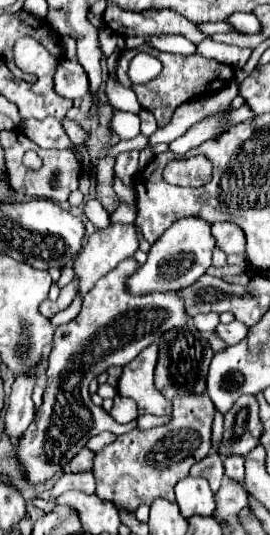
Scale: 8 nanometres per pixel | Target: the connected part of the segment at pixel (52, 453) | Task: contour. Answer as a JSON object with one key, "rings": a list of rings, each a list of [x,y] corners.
{"rings":[[[123,259],[83,297],[83,309],[77,319],[55,329],[43,405],[17,443],[17,455],[31,483],[43,483],[55,473],[61,473],[91,435],[103,431],[123,435],[137,427],[137,421],[121,425],[103,407],[95,407],[89,399],[89,383],[101,373],[107,373],[109,367],[125,367],[165,331],[185,327],[189,321],[185,303],[181,303],[181,291],[129,295],[125,279],[129,279],[137,267],[139,263],[135,259]]]}

